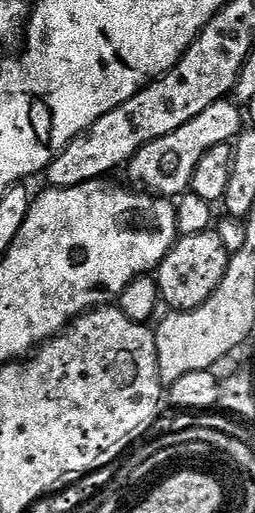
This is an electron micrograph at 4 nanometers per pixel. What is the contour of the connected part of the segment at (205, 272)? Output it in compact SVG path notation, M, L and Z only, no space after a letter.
M216 229L181 235L155 272L161 302L169 306L170 312L199 309L199 305L219 289L219 281L223 281L227 273L229 257L230 251Z

